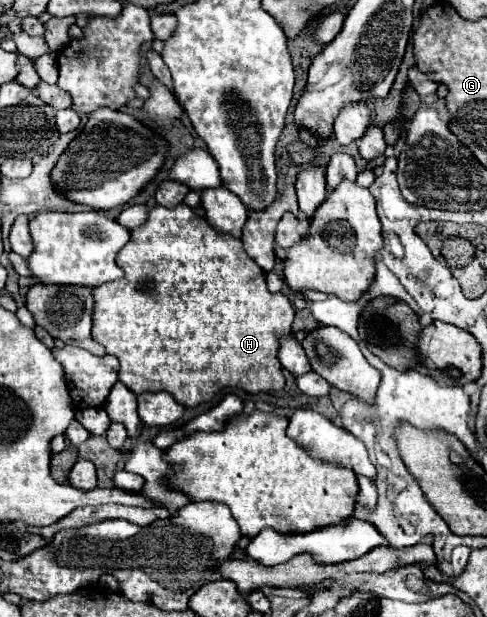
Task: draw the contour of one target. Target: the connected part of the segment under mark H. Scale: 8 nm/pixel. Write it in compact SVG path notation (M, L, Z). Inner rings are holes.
M185 203L169 209L163 205L157 205L149 209L149 217L145 223L141 223L135 229L129 229L131 239L123 247L123 251L117 253L117 263L125 271L125 277L119 281L105 283L101 287L93 289L93 299L95 299L95 309L93 309L93 339L105 347L107 353L115 355L121 363L119 369L119 381L125 383L135 395L143 391L167 391L169 395L175 397L177 403L183 403L185 407L195 407L201 401L209 401L219 389L223 387L241 387L247 393L259 393L259 391L275 391L285 387L285 377L283 377L283 367L277 359L279 351L279 335L291 331L293 315L295 309L291 301L281 295L281 293L271 293L265 285L265 273L261 271L259 265L245 253L241 239L233 235L219 235L203 217L193 213L191 207Z

